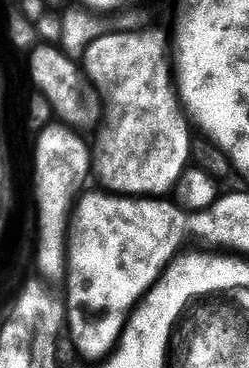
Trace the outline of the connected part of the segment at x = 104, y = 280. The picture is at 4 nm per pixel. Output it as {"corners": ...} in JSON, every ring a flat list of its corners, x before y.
{"corners":[[87,190,78,197,66,229,65,324,68,329,71,328,73,336,83,336,87,312,95,312,95,316,99,316,99,324,103,324,103,320,111,320,111,312,123,312,123,308,134,309,151,287,159,283,167,265,184,247,183,239,187,236,188,213,170,199,159,198,152,203,147,198,98,191]]}

